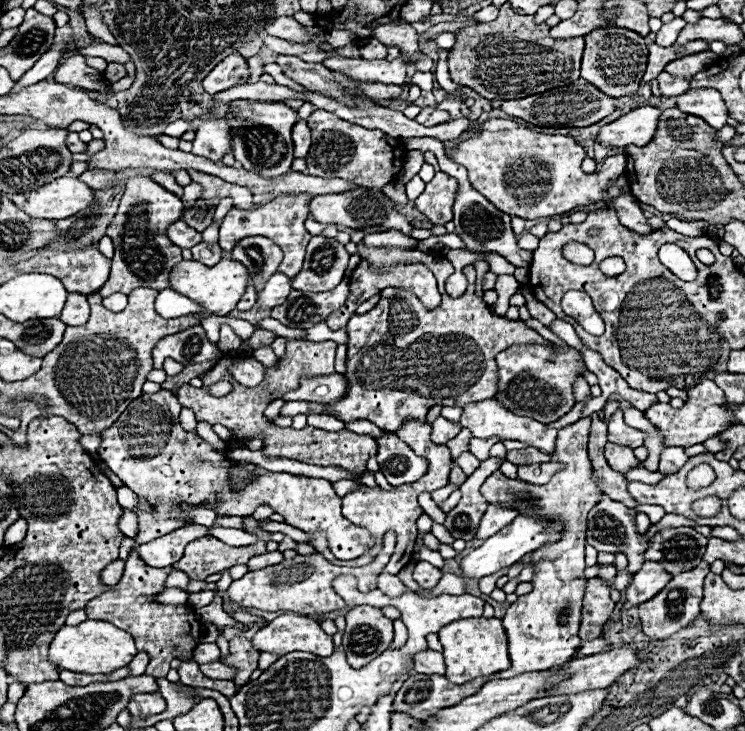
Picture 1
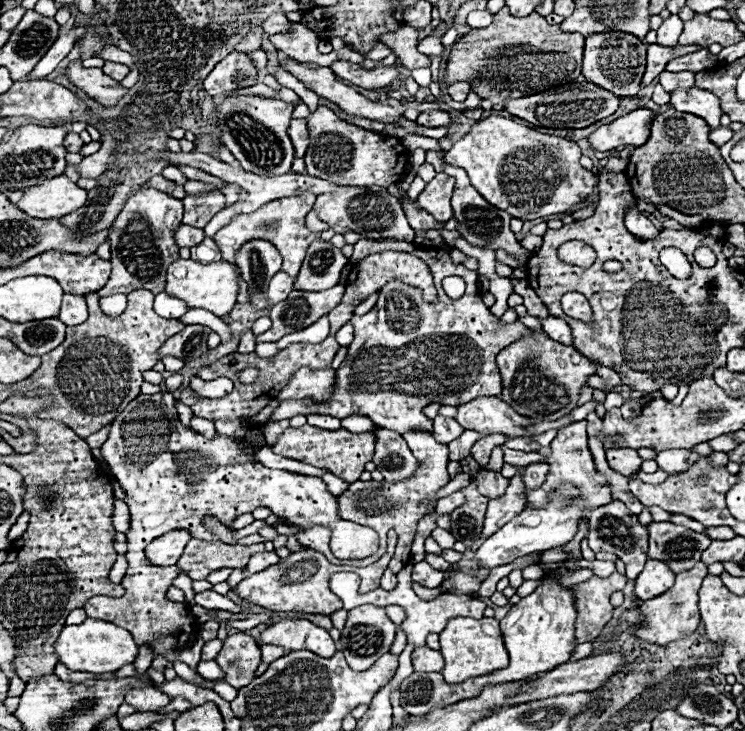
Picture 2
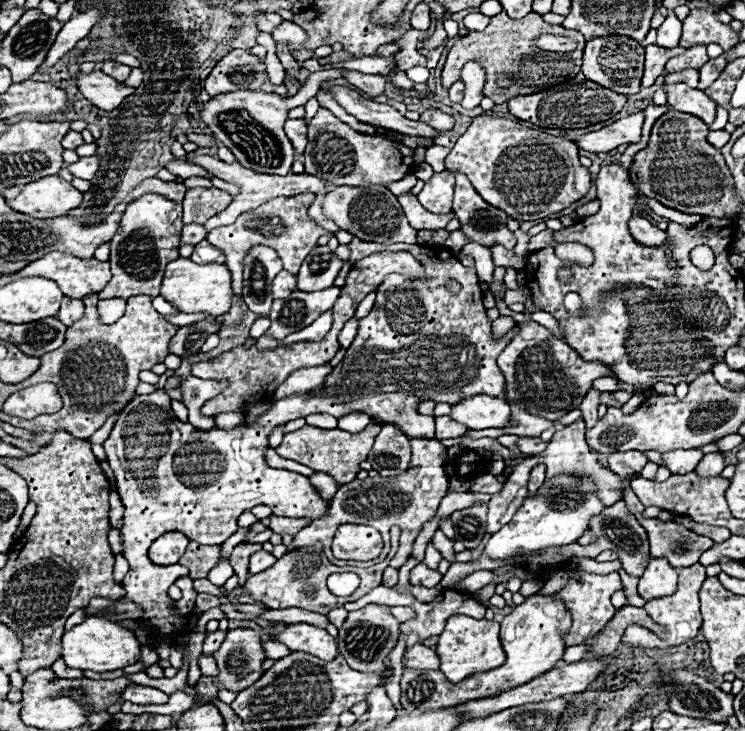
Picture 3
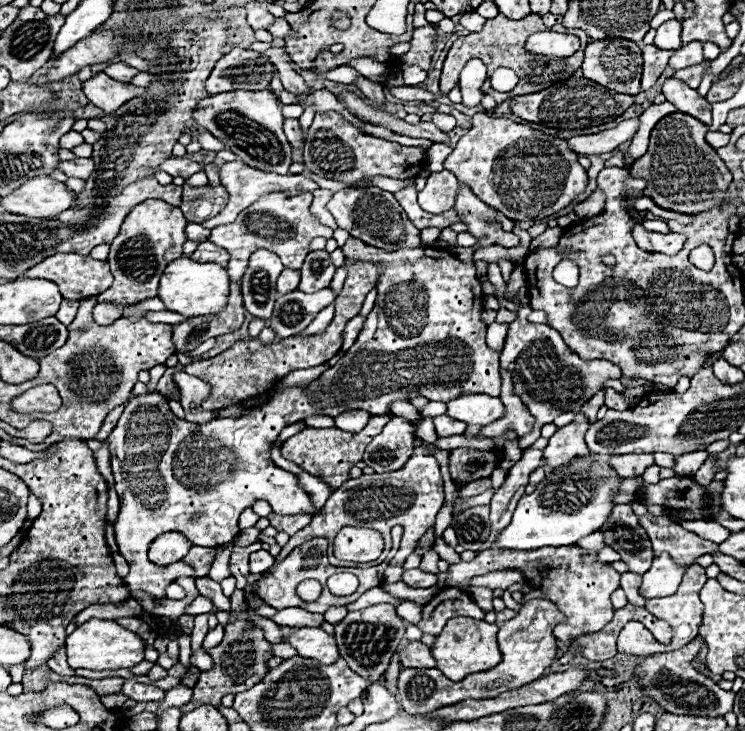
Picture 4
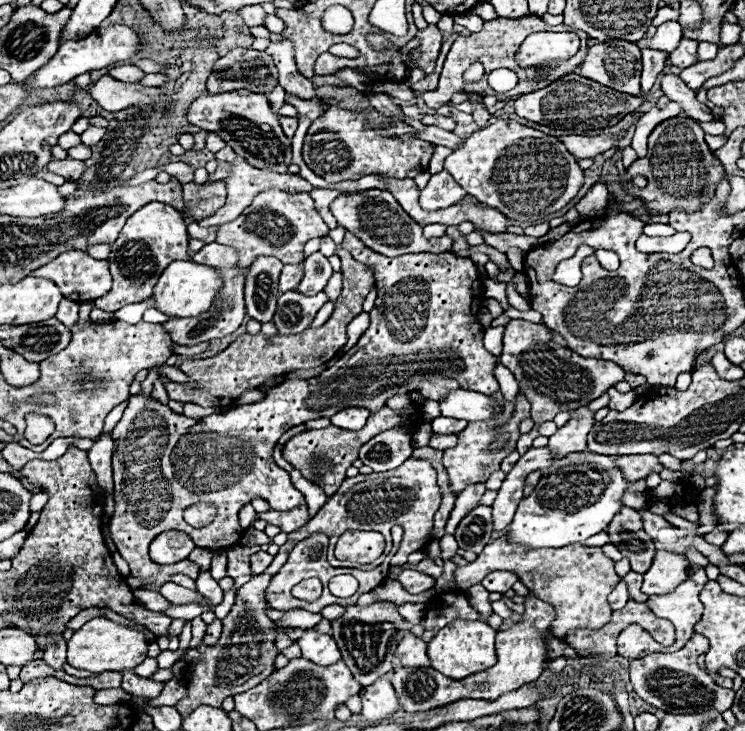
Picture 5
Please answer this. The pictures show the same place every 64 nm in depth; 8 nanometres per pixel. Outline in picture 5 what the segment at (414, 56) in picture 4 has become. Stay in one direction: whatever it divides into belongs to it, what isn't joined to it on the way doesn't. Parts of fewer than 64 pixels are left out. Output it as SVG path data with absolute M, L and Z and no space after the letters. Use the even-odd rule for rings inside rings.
M428 24L428 28L418 30L416 38L420 40L420 46L416 50L420 50L420 56L414 58L412 62L416 66L420 66L426 74L432 74L438 52L440 52L440 44L442 44L442 32L438 32L436 24Z

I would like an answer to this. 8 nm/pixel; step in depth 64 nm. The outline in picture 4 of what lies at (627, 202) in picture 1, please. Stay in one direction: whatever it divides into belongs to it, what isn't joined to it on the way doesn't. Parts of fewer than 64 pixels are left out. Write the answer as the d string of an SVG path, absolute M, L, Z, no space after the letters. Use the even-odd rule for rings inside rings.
M642 222L634 224L634 240L638 248L646 252L662 252L662 254L674 254L682 248L684 236L682 234L660 234L660 232L648 232Z

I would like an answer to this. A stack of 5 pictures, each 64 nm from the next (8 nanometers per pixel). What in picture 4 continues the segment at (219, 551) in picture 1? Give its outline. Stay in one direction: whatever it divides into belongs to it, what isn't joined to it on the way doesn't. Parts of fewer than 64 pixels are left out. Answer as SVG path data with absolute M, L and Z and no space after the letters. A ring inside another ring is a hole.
M259 541L246 547L234 546L230 556L229 568L231 575L237 580L237 589L242 590L247 585L247 578L250 576L249 556L252 552L260 550L261 546ZM192 546L188 556L182 558L184 564L194 568L194 578L202 578L208 576L208 570L212 566L212 560L216 556L214 548L204 548L204 546Z

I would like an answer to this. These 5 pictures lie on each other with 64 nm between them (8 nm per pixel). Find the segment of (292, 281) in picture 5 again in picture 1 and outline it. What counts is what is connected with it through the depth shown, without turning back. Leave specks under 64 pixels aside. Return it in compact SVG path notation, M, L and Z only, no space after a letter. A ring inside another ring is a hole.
M272 274L270 280L264 284L264 288L258 292L258 308L262 310L272 310L274 306L282 304L288 294L290 294L290 278L288 276L282 276L282 274Z

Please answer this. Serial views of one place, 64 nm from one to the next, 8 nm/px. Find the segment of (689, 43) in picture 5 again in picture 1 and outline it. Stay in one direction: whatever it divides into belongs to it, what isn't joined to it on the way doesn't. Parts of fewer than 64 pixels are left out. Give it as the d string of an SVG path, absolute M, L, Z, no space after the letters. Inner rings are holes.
M700 52L698 56L684 56L684 58L678 58L670 64L666 64L666 72L672 74L672 76L682 76L682 78L692 78L694 74L706 70L718 56L714 56L714 52Z

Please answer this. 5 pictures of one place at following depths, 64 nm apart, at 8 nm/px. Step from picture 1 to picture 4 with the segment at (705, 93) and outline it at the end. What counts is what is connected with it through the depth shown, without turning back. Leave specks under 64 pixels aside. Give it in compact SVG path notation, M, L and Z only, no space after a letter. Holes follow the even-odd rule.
M668 78L664 82L664 86L662 86L662 92L664 92L666 100L676 106L678 112L686 112L686 114L702 120L704 124L712 122L712 106L710 106L710 102L706 98L702 98L690 86L682 84L680 80Z

